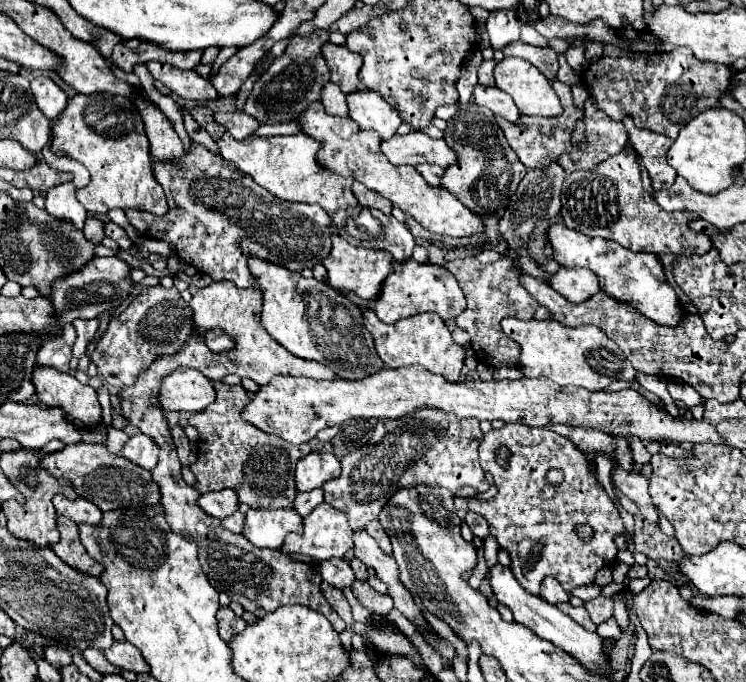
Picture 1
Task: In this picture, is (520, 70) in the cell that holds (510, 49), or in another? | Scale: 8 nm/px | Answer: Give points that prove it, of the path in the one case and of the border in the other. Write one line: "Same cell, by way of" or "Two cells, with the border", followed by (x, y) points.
Two cells, with the border (503, 56), (520, 57), (525, 61), (529, 61), (551, 82)

